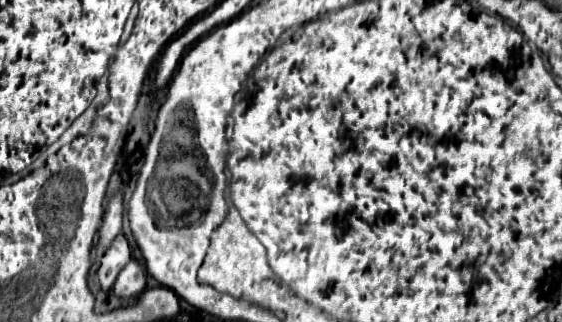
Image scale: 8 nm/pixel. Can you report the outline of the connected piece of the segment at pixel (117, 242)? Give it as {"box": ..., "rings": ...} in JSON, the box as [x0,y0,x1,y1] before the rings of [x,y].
{"box":[99,235,131,291],"rings":[[[117,235],[109,249],[103,253],[101,267],[99,267],[99,283],[105,291],[109,291],[119,275],[119,271],[125,267],[125,263],[131,259],[131,249],[125,239],[125,235]]]}

